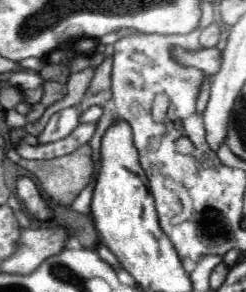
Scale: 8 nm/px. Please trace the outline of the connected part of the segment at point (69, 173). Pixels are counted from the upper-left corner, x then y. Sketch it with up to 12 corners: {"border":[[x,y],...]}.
{"border":[[89,145],[53,161],[21,159],[67,207],[91,181]]}

